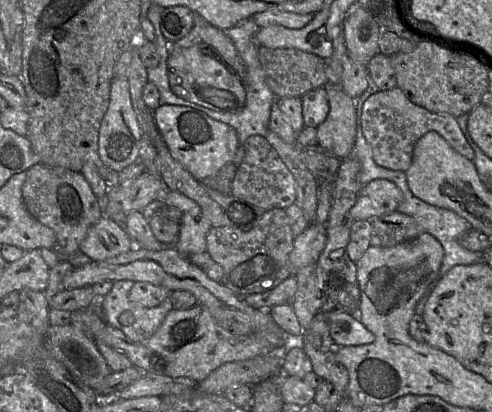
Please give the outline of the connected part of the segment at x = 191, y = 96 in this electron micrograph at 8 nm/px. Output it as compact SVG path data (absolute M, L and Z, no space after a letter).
M201 43L173 51L167 60L169 86L178 97L220 113L236 114L246 103L246 90L241 78L221 59L211 45Z

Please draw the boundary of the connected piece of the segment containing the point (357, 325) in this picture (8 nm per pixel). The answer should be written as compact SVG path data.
M333 309L327 313L330 335L336 347L370 344L375 336L351 313Z

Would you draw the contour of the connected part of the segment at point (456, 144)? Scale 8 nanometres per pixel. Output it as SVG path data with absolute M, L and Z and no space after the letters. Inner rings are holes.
M398 87L371 94L363 103L360 122L363 135L371 146L374 161L390 170L408 170L415 144L430 131L441 135L454 150L468 160L473 161L475 158L474 151L454 116L431 112L414 104Z

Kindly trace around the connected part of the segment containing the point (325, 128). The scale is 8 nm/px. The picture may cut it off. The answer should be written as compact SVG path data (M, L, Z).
M334 83L324 86L329 113L316 127L317 142L328 153L344 159L353 154L357 133L357 111L355 100Z

